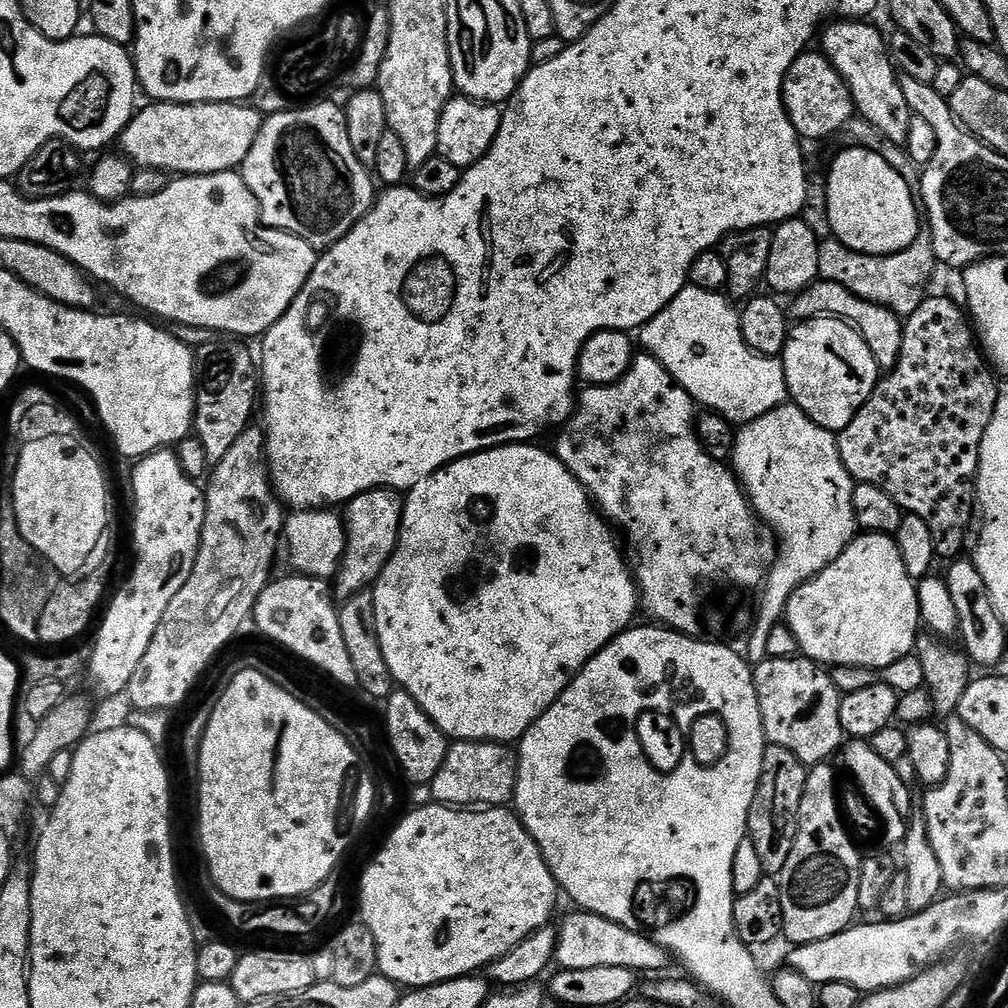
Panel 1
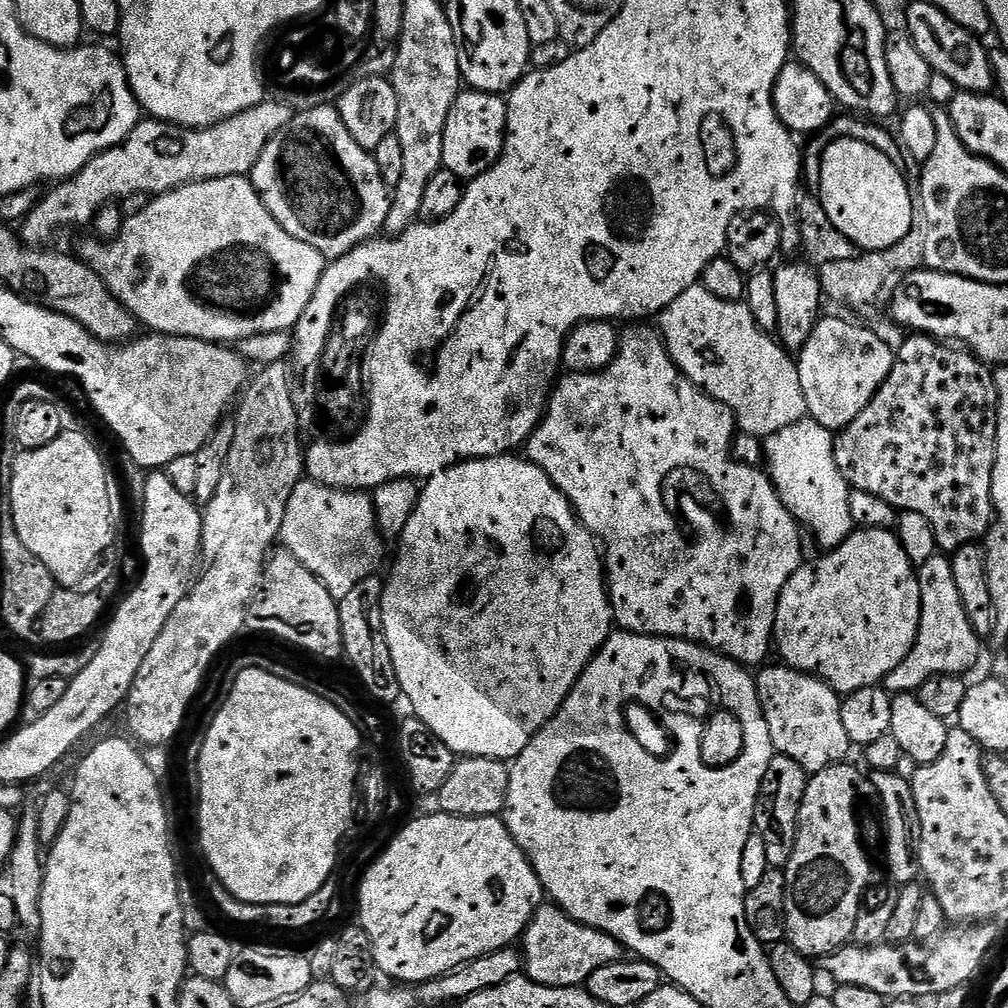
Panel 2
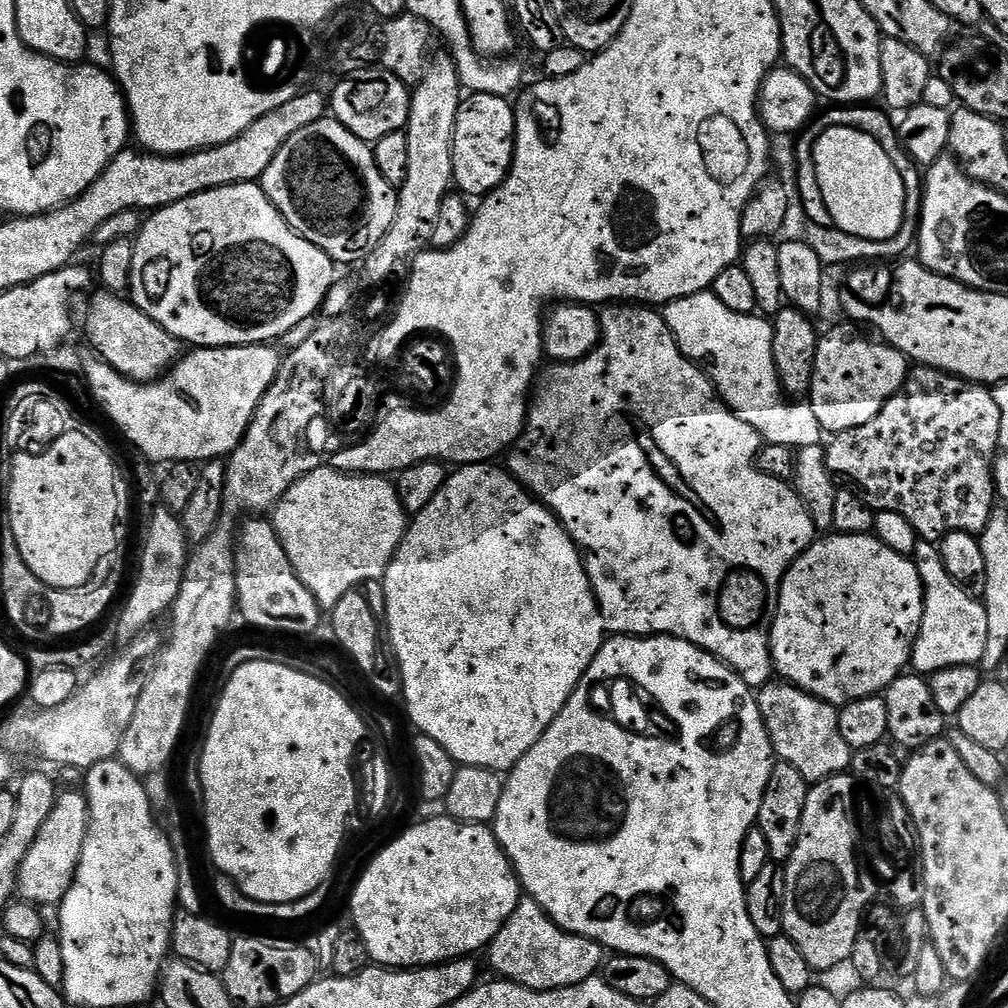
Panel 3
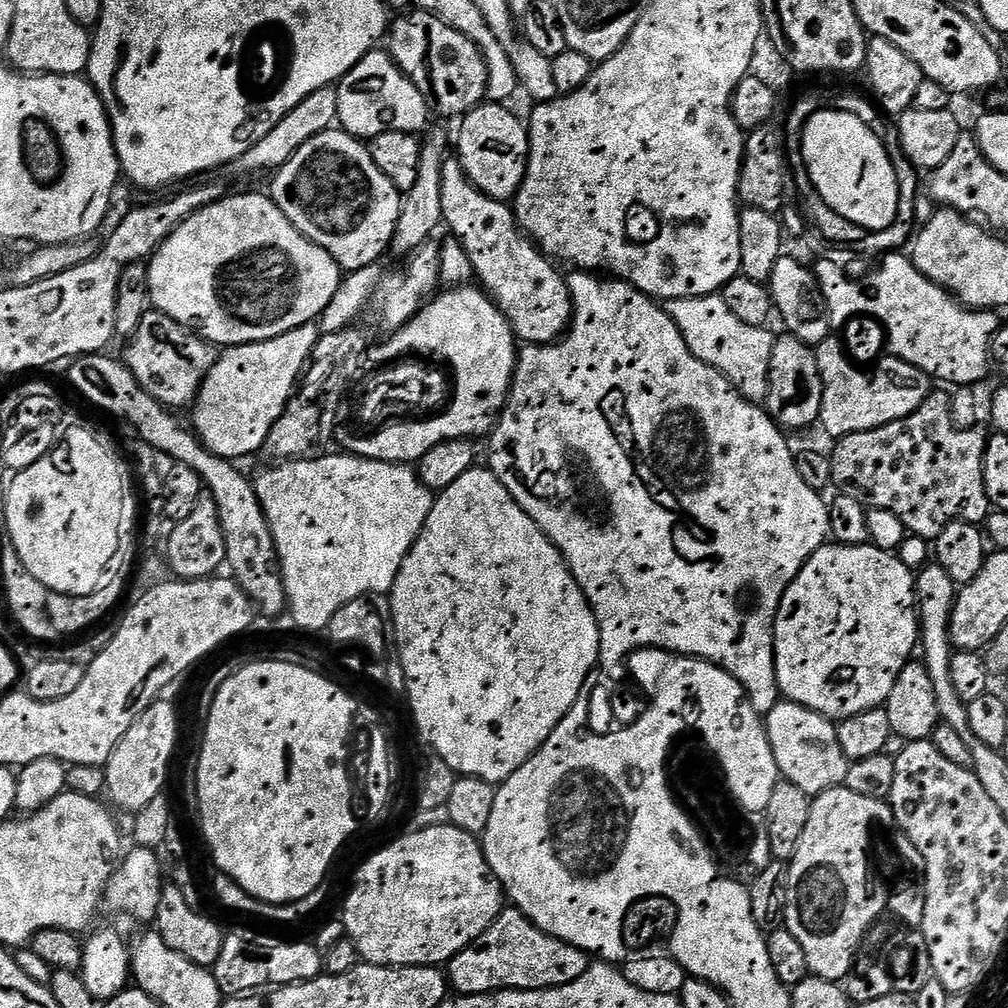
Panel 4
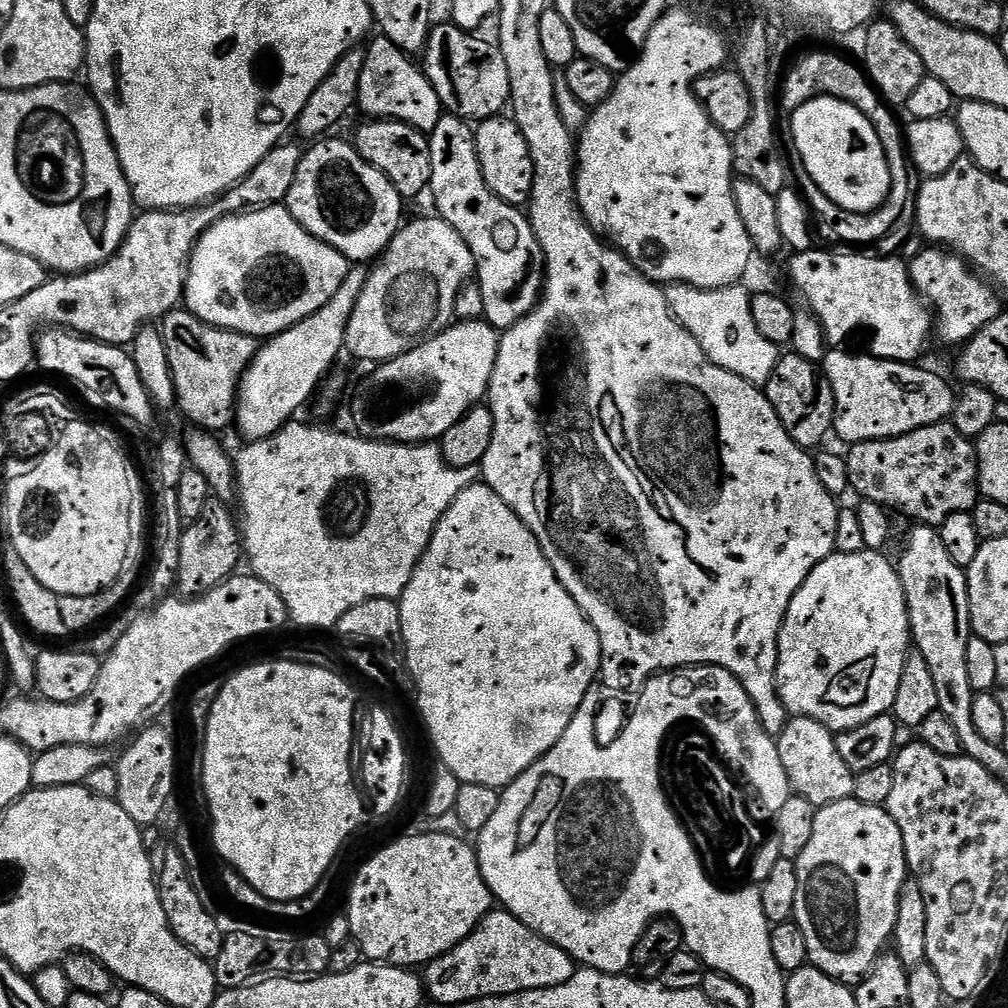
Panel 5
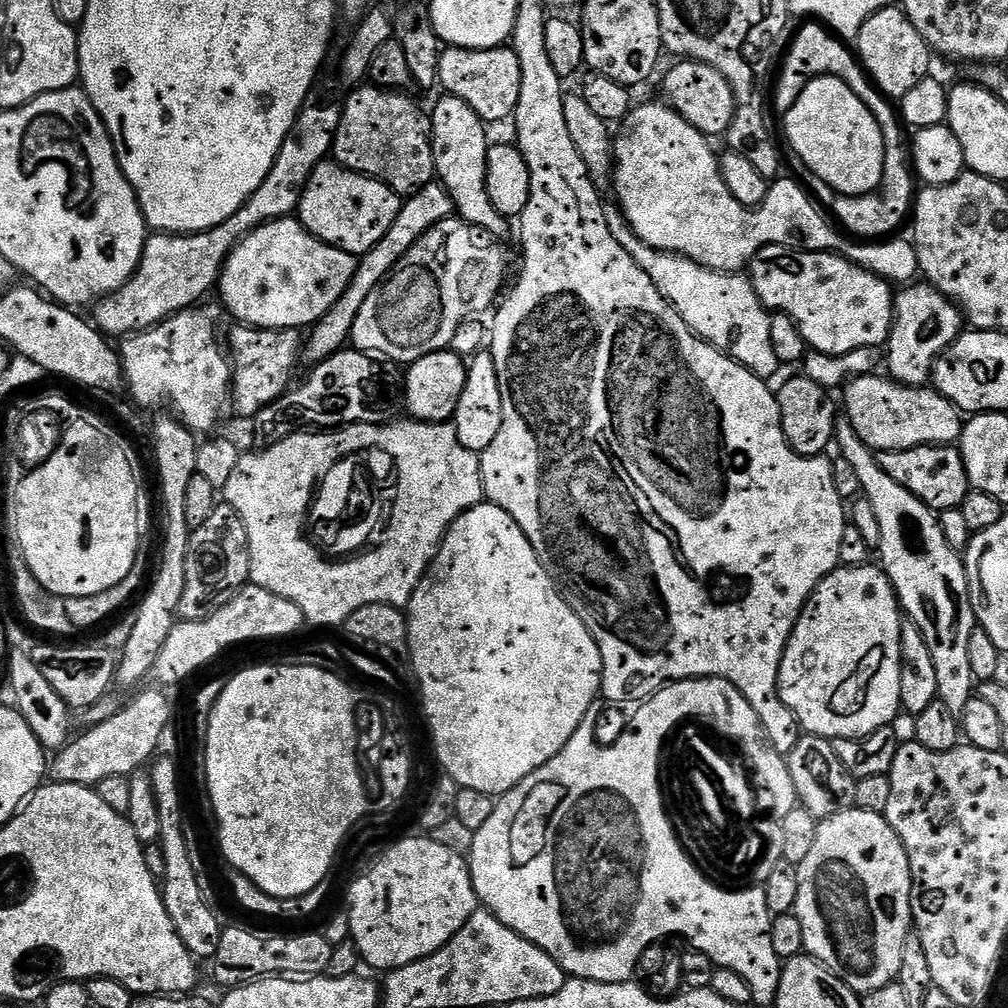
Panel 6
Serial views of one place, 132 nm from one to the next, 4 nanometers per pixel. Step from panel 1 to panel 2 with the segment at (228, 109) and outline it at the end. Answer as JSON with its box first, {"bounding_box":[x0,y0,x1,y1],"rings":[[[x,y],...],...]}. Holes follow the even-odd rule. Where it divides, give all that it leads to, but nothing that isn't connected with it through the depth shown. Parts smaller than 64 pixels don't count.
{"bounding_box":[22,98,293,246],"rings":[[[266,98],[258,106],[208,128],[183,128],[164,120],[141,119],[122,143],[100,152],[78,174],[59,181],[41,195],[34,210],[22,221],[22,239],[33,246],[51,245],[59,232],[67,228],[87,229],[102,206],[123,202],[130,194],[155,198],[203,180],[248,176],[258,158],[262,158],[270,138],[282,131],[293,115],[291,103]]]}

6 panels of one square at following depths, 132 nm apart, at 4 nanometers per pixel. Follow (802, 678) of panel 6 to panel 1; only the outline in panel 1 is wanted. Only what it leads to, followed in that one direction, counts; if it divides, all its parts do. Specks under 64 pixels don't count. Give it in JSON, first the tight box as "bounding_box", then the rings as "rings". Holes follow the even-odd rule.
{"bounding_box":[786,532,922,670],"rings":[[[864,532],[851,540],[826,570],[794,590],[788,603],[786,626],[794,634],[800,652],[821,666],[881,670],[904,656],[913,655],[922,632],[917,587],[917,581],[906,574],[906,562],[902,562],[895,539],[883,532]]]}

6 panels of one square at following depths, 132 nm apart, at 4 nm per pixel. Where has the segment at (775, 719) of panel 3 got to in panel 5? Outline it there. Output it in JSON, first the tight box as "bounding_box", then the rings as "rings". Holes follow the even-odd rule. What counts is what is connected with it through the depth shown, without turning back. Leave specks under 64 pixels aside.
{"bounding_box":[776,716,856,810],"rings":[[[792,716],[776,745],[782,766],[786,769],[786,778],[790,778],[790,786],[795,795],[806,798],[806,802],[810,802],[818,810],[827,804],[853,799],[856,773],[851,772],[838,755],[836,738],[831,728],[805,716]]]}

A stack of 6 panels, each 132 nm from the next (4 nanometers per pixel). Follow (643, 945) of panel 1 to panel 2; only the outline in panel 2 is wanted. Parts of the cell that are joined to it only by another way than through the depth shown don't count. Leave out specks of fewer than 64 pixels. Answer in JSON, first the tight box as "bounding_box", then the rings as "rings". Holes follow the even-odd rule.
{"bounding_box":[522,902,626,988],"rings":[[[551,902],[541,903],[540,907],[536,909],[536,913],[532,916],[532,921],[530,921],[524,930],[522,937],[523,944],[523,975],[542,986],[554,986],[555,988],[579,988],[587,985],[590,974],[594,974],[594,970],[618,962],[626,952],[624,945],[615,940],[613,936],[597,928],[579,924],[574,918],[570,918],[563,910],[557,908]]]}

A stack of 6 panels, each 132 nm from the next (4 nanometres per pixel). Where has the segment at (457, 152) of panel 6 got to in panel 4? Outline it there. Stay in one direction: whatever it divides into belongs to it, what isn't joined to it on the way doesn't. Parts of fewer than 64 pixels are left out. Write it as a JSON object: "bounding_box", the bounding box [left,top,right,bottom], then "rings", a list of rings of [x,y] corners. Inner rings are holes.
{"bounding_box":[442,158,572,345],"rings":[[[450,158],[444,164],[444,193],[442,194],[442,214],[444,224],[451,235],[462,242],[466,254],[470,254],[470,262],[476,271],[475,279],[482,285],[503,312],[513,332],[525,345],[555,344],[568,331],[572,323],[572,291],[568,289],[568,281],[555,263],[545,256],[543,251],[525,233],[516,221],[516,213],[503,200],[495,200],[482,194],[468,181],[464,167],[459,159]]]}

